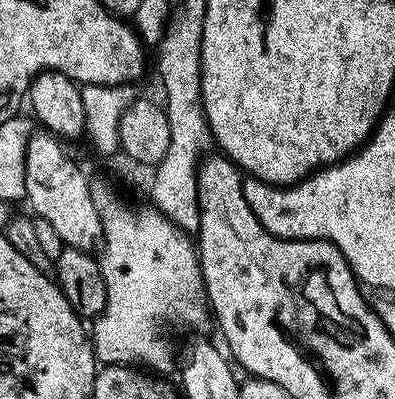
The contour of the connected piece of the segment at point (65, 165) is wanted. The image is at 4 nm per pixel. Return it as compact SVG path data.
M34 133L26 144L24 201L29 202L36 217L47 220L59 232L59 240L66 247L92 251L102 236L99 212L89 191L90 179L85 179L84 172L65 155L62 143L53 134L40 133Z

